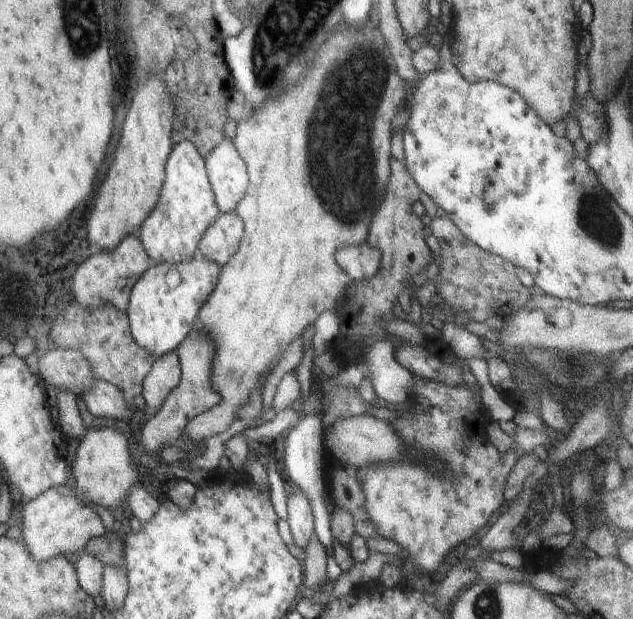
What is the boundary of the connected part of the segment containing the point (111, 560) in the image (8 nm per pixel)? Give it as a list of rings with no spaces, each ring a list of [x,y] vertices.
[[[111,530],[89,541],[84,552],[110,567],[119,567],[125,562],[125,543]]]

